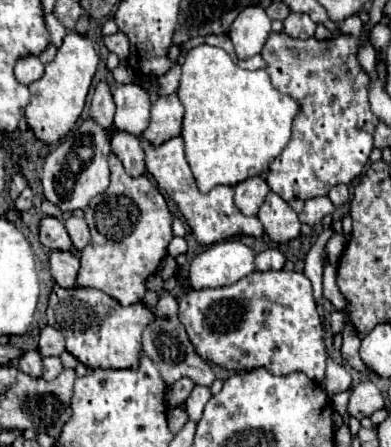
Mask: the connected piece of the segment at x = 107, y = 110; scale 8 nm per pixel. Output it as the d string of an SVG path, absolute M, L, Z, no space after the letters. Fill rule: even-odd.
M100 82L96 86L96 92L94 92L94 98L92 98L92 104L90 104L90 120L94 120L98 126L102 126L106 136L112 138L112 134L114 134L112 118L114 118L112 94L108 90L108 84Z

